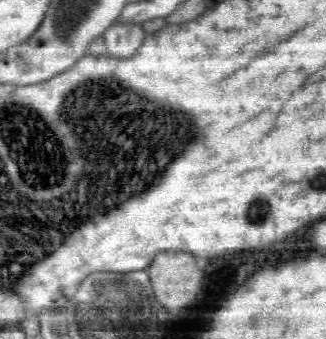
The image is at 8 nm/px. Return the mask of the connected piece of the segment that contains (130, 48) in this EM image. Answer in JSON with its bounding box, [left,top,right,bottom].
[103,25,145,58]

